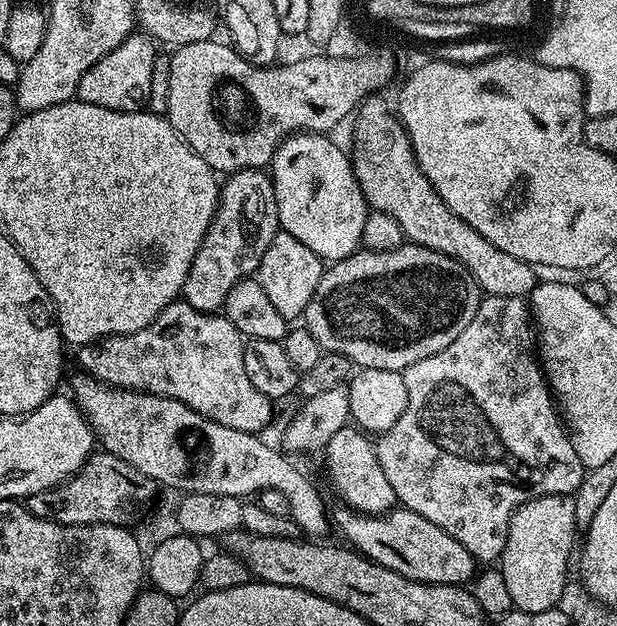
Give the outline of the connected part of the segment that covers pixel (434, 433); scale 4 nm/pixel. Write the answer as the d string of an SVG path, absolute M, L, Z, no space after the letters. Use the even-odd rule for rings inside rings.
M485 296L474 319L470 319L466 326L466 331L462 331L462 335L458 335L458 339L454 339L450 347L442 347L442 351L438 351L438 355L430 355L430 359L418 359L418 363L410 363L410 367L406 367L402 372L408 396L406 411L402 413L402 419L398 419L394 427L390 427L390 431L379 434L374 441L378 463L382 463L382 471L386 471L390 487L394 487L397 502L403 508L422 515L422 519L430 519L434 527L442 527L446 535L454 535L454 539L458 539L458 543L462 543L462 547L466 547L466 551L470 551L470 555L475 557L477 562L495 562L506 547L510 519L514 511L522 507L522 503L546 495L572 495L582 483L586 472L570 443L568 430L558 412L557 402L550 392L546 373L538 356L538 341L534 336L534 322L530 316L529 302L523 297Z

